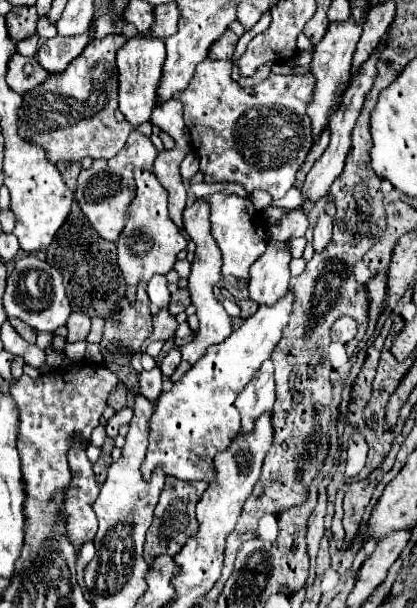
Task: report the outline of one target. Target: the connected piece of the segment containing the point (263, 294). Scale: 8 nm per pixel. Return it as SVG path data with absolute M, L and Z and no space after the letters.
M268 242L266 252L250 270L250 300L258 306L274 306L288 292L288 264L290 254L286 250L286 242Z

